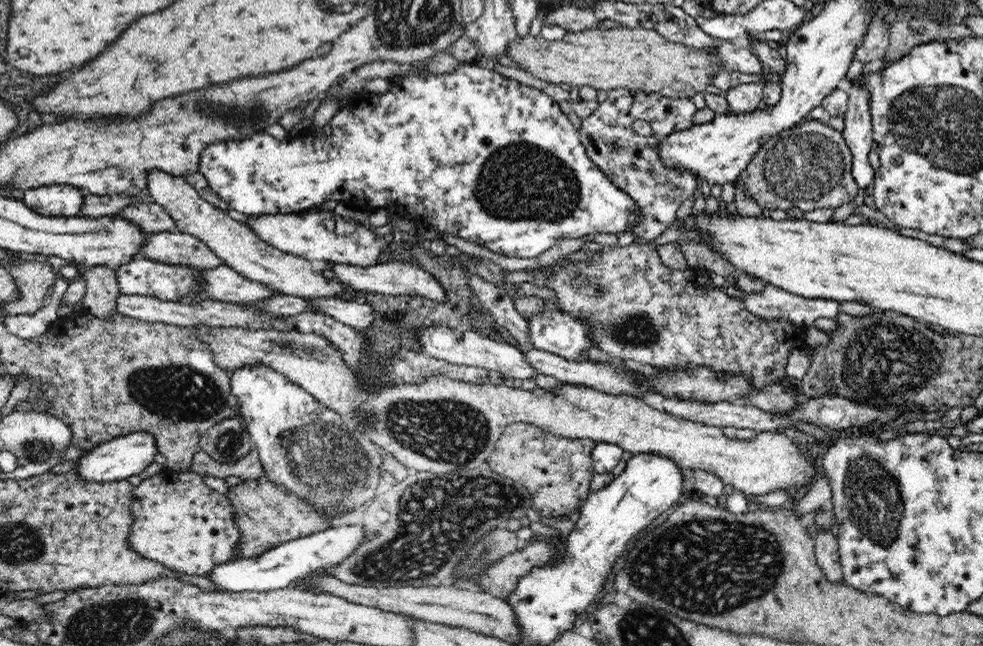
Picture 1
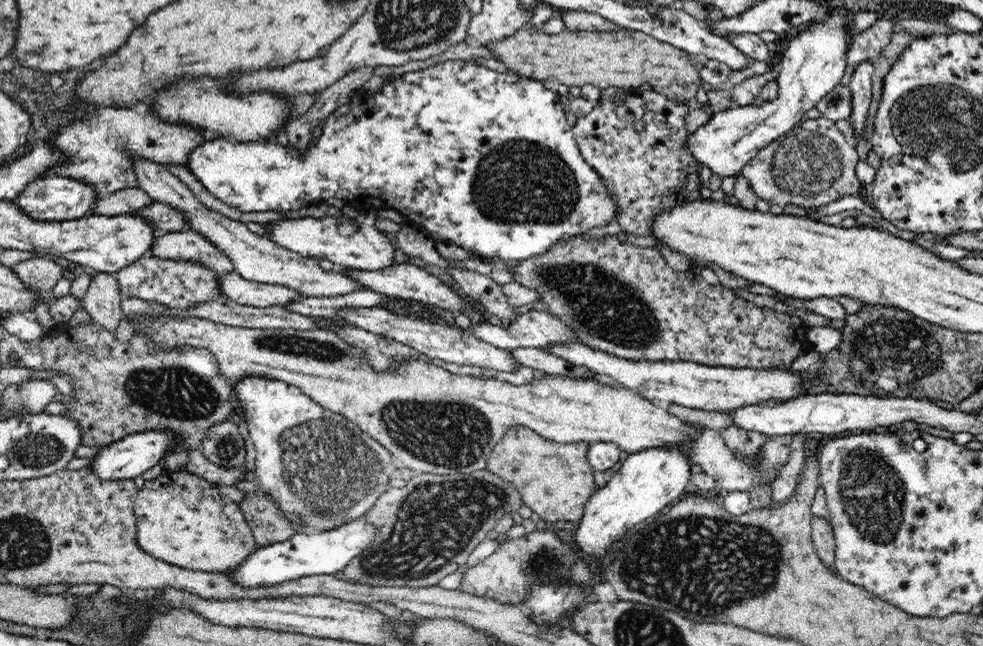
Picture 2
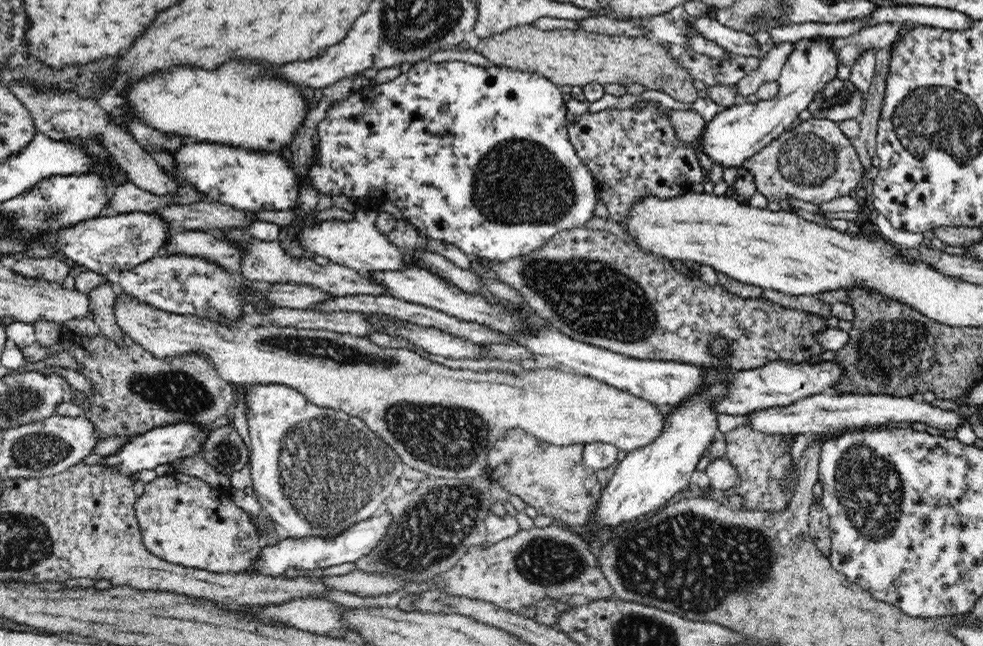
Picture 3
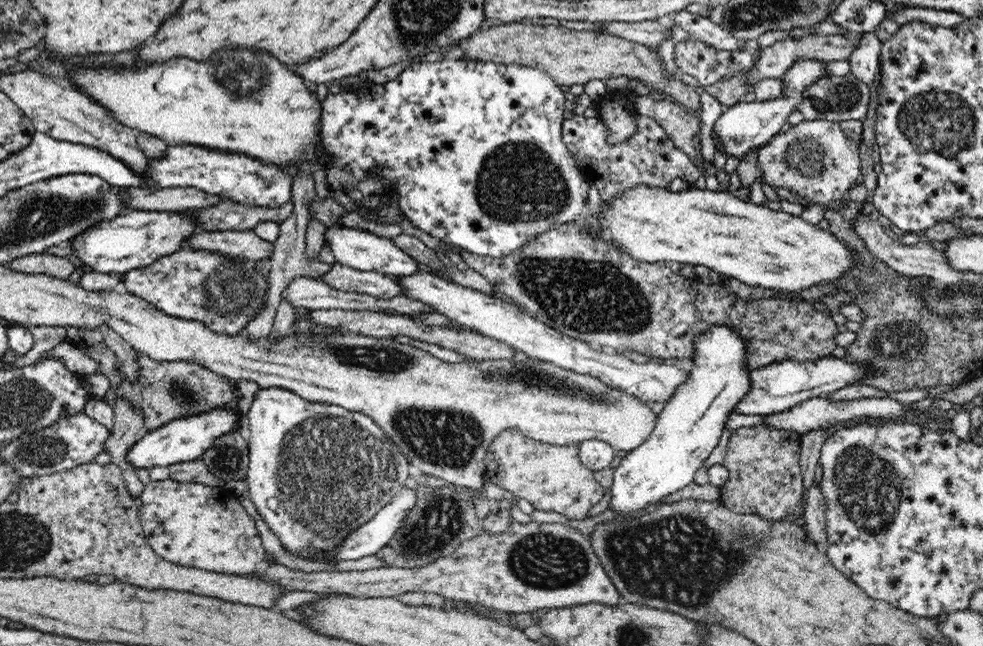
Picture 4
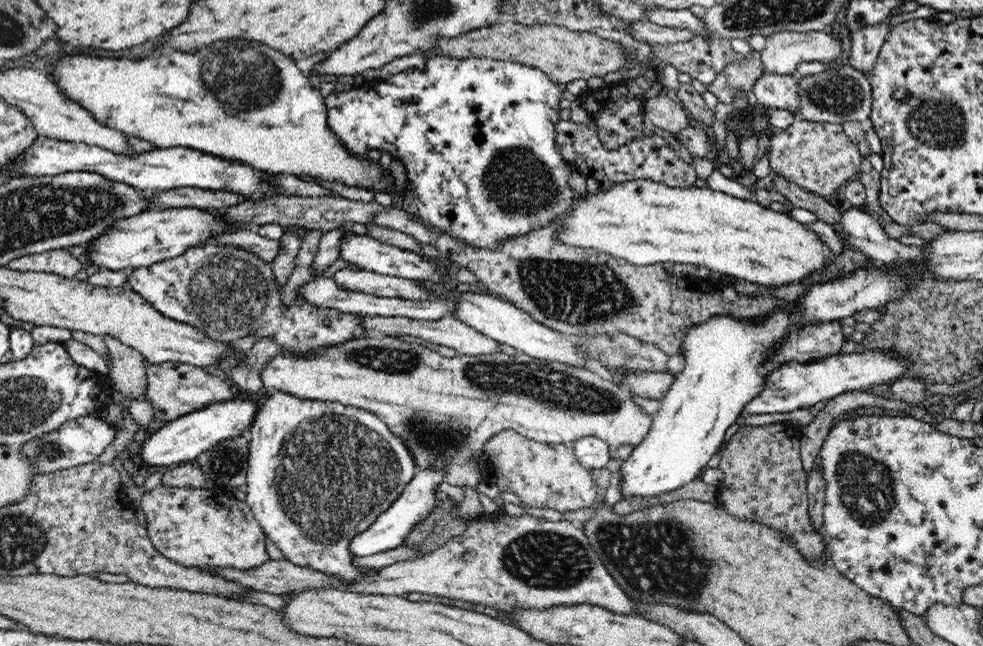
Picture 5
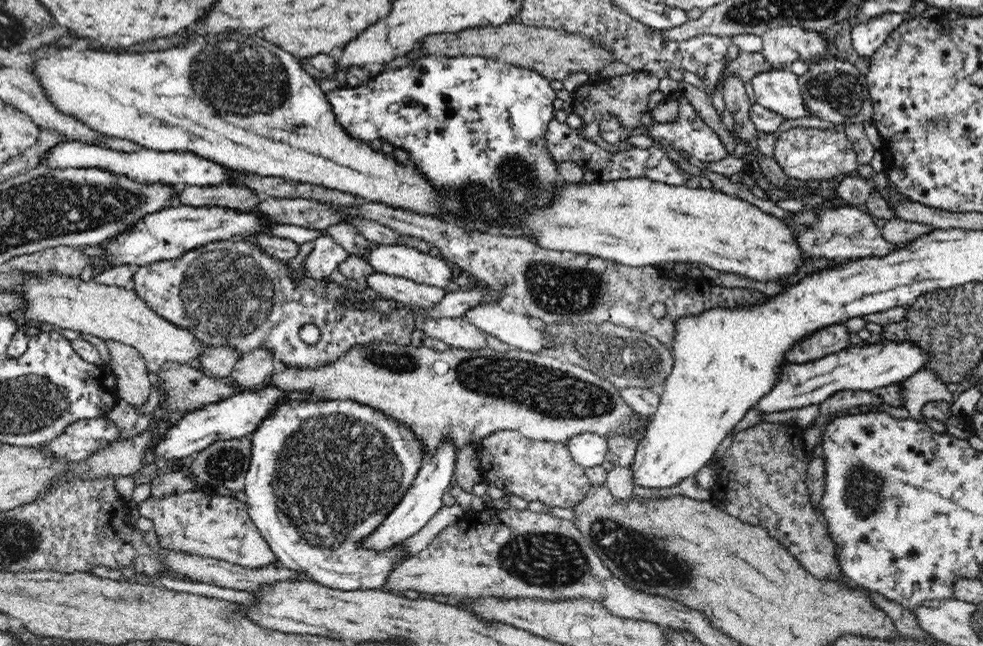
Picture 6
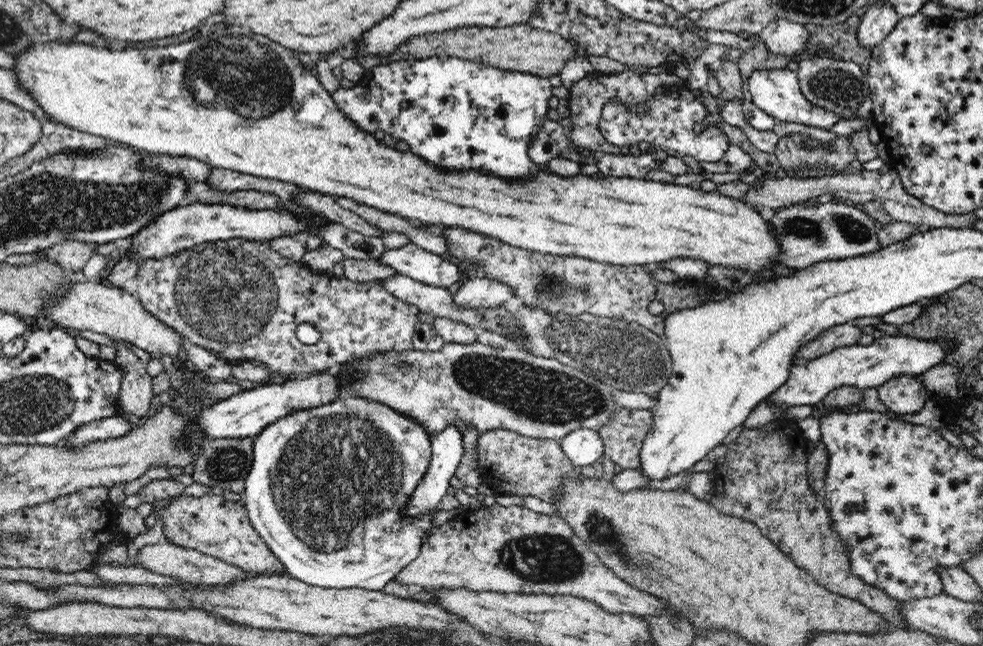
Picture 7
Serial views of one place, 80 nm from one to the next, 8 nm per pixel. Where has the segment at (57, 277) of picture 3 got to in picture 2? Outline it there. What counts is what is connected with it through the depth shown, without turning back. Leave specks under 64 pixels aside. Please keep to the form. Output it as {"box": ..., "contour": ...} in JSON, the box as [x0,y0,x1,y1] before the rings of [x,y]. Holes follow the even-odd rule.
{"box":[11,255,68,297],"contour":[[[39,255],[16,264],[11,270],[33,294],[39,297],[49,293],[60,278],[67,276],[68,266],[58,259]]]}

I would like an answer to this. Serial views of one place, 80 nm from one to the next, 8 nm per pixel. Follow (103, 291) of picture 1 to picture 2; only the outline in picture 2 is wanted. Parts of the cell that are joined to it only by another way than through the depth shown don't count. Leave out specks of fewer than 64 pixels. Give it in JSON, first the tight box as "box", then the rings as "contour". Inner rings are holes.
{"box":[80,272,124,330],"contour":[[[110,272],[90,275],[90,287],[80,300],[82,308],[106,330],[116,330],[124,316],[117,278]]]}

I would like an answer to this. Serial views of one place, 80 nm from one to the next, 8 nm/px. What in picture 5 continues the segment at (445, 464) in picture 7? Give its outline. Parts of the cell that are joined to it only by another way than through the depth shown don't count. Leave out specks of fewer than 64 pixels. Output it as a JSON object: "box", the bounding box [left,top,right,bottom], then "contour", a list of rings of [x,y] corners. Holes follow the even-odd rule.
{"box":[348,469,444,556],"contour":[[[432,469],[422,470],[413,476],[402,494],[398,495],[398,499],[394,500],[394,503],[386,508],[368,528],[364,528],[364,532],[358,532],[350,540],[348,549],[352,556],[370,556],[370,554],[386,552],[386,550],[400,546],[402,538],[410,532],[410,528],[414,528],[414,522],[418,524],[418,520],[428,516],[428,512],[435,507],[433,505],[435,504],[436,488],[443,481],[442,478],[444,478],[444,471],[432,471]]]}

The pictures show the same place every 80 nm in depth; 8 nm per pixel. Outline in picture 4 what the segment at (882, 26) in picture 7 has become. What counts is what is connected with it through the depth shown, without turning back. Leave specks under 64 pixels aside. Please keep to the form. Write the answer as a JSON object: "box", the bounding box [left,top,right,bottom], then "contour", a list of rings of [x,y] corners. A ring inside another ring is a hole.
{"box":[849,33,880,85],"contour":[[[865,33],[850,57],[849,72],[864,85],[870,85],[877,76],[880,62],[880,39],[874,33]]]}

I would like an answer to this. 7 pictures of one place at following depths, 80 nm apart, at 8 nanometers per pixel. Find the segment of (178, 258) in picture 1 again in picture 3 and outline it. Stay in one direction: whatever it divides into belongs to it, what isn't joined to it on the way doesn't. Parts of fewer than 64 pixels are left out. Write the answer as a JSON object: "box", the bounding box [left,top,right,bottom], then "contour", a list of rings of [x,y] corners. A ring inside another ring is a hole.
{"box":[158,230,241,274],"contour":[[[201,230],[170,233],[158,255],[192,256],[208,260],[230,274],[240,271],[241,250],[234,243]]]}

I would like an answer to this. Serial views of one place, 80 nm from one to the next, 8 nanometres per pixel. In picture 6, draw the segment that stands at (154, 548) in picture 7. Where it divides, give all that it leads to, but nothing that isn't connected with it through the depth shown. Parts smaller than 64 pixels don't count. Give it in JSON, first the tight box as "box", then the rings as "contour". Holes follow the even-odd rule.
{"box":[159,549,312,591],"contour":[[[159,549],[160,558],[163,560],[163,564],[167,568],[171,568],[184,576],[187,576],[189,580],[195,580],[195,582],[208,582],[208,584],[214,584],[214,586],[222,586],[222,588],[234,588],[234,590],[247,590],[254,591],[260,590],[264,585],[270,585],[273,587],[280,581],[312,581],[309,576],[306,576],[303,572],[296,572],[291,568],[284,566],[280,561],[276,560],[272,564],[266,564],[262,568],[244,568],[235,564],[230,564],[224,561],[216,560],[210,557],[200,557],[198,555],[188,555],[182,552],[168,551]]]}

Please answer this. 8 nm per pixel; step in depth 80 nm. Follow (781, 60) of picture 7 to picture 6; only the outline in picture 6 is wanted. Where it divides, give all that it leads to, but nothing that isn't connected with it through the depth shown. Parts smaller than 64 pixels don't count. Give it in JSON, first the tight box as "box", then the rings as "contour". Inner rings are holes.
{"box":[716,50,770,92],"contour":[[[760,50],[742,51],[735,60],[728,62],[720,71],[716,89],[723,92],[723,84],[728,77],[738,77],[742,83],[746,84],[751,82],[758,73],[768,71],[770,71],[770,65],[766,63]]]}

